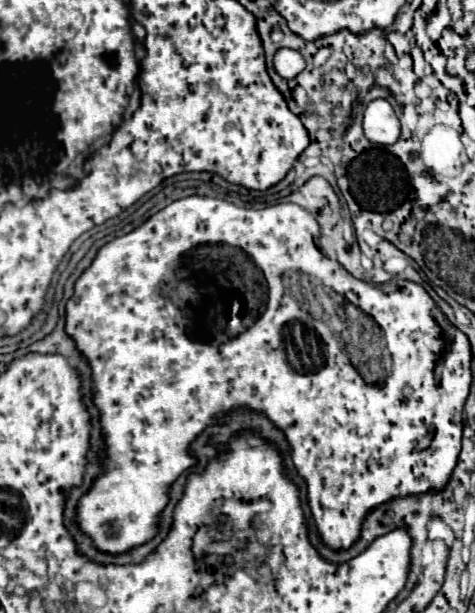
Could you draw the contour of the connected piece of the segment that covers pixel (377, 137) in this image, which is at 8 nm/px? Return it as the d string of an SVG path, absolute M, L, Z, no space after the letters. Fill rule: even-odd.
M374 100L364 110L364 136L372 144L388 146L400 136L400 122L386 100Z

